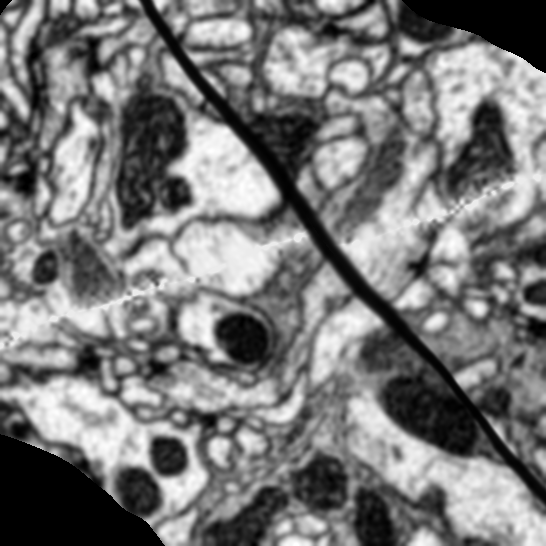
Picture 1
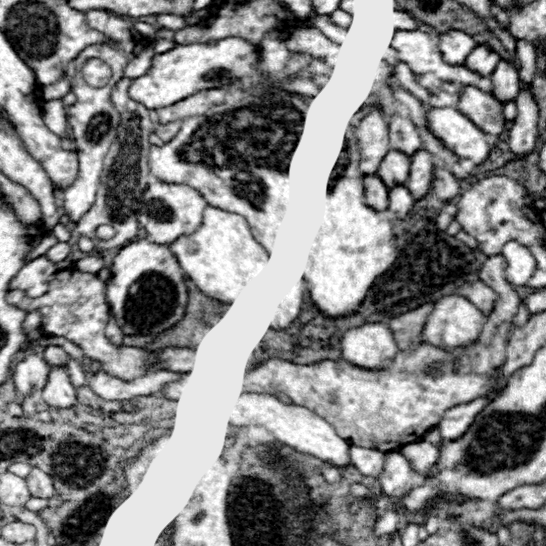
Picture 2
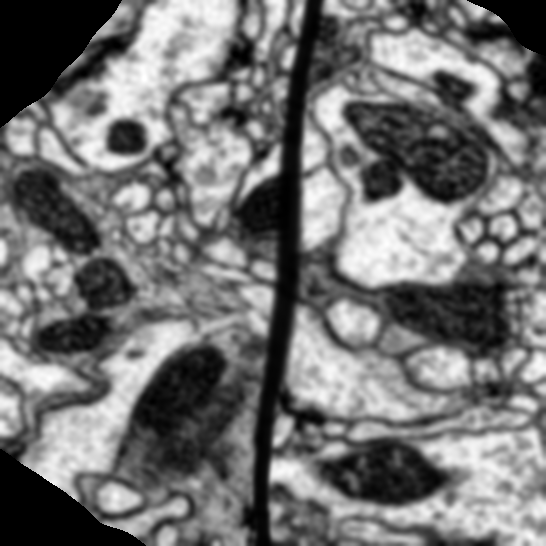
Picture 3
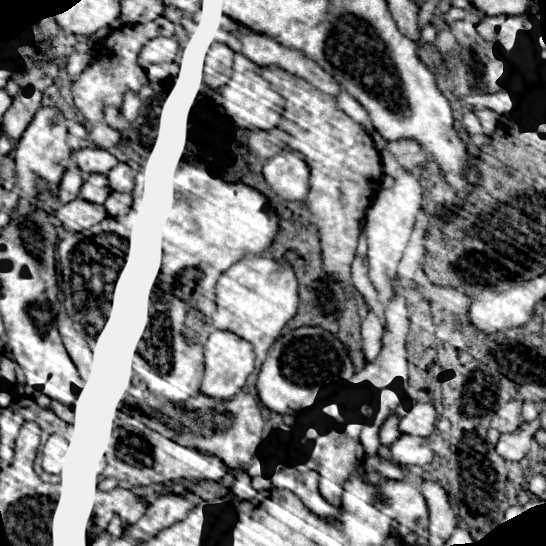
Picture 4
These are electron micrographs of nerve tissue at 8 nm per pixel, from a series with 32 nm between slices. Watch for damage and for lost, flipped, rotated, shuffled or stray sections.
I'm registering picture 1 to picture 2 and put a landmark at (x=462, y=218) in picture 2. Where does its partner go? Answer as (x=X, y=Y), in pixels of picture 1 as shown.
(x=275, y=89)

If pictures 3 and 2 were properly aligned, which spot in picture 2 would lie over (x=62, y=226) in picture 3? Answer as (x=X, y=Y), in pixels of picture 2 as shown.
(x=6, y=450)

